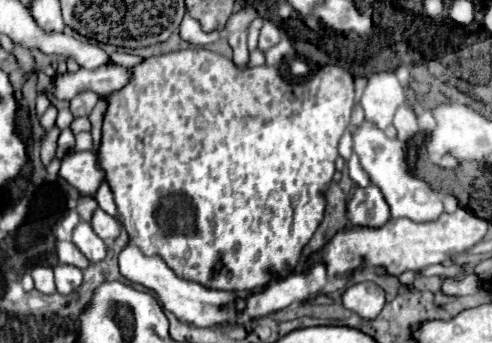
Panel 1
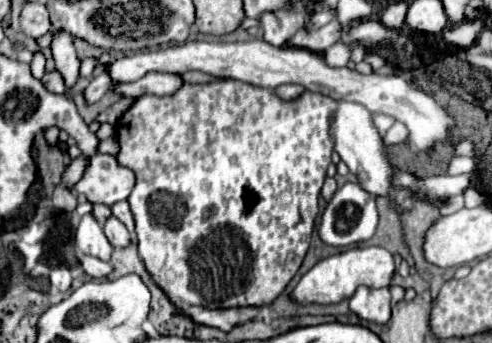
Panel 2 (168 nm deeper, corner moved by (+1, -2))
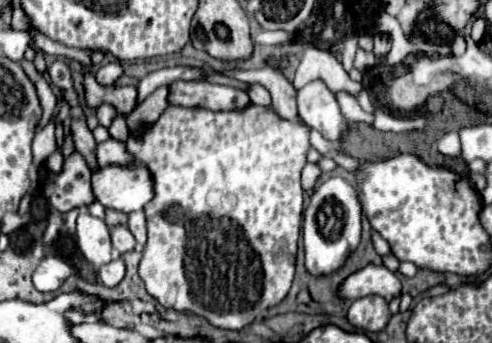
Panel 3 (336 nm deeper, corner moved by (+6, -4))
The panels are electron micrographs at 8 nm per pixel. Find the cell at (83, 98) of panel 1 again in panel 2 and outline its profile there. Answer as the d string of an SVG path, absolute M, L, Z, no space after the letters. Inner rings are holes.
M107 72L99 74L99 76L93 78L93 80L87 84L87 88L83 90L85 102L87 102L87 104L95 104L95 102L99 102L101 96L109 90L109 86L111 86L111 78L109 78L109 74L107 74Z

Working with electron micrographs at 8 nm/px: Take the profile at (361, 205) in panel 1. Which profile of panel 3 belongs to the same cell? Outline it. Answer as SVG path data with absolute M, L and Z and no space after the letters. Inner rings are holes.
M328 178L320 186L314 188L314 194L310 196L310 204L304 210L304 266L308 274L312 276L328 276L336 270L340 270L346 262L346 258L358 248L362 234L362 206L358 202L356 188L346 182L344 178Z

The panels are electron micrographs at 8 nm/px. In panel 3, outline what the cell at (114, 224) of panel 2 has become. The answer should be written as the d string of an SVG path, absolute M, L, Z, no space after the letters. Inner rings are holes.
M114 226L112 228L112 246L118 254L124 254L124 252L130 252L136 248L136 240L126 226Z

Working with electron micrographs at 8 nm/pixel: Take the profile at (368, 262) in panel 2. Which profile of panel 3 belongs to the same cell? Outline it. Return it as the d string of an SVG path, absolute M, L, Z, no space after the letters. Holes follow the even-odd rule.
M370 264L344 280L340 288L340 296L348 300L356 300L356 298L376 294L390 302L392 298L400 296L400 290L402 290L402 284L394 272L390 272L384 266Z

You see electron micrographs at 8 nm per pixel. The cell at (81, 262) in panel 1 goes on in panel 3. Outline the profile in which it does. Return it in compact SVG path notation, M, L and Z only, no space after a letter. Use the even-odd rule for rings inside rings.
M116 258L116 260L112 260L110 264L106 264L106 266L102 266L102 268L98 270L98 278L100 278L108 288L118 286L124 276L126 276L126 264L124 264L122 258Z

